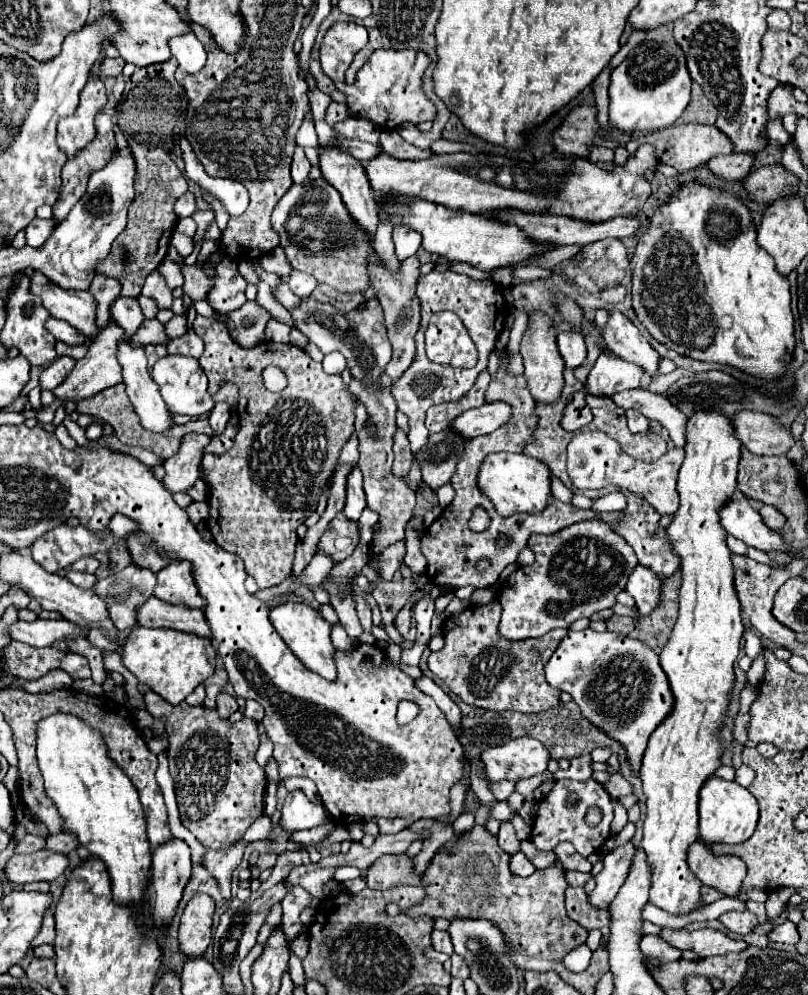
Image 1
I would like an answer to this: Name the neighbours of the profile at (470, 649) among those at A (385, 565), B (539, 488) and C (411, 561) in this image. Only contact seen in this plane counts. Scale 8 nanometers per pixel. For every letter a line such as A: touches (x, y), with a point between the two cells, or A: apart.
A: apart
B: apart
C: apart

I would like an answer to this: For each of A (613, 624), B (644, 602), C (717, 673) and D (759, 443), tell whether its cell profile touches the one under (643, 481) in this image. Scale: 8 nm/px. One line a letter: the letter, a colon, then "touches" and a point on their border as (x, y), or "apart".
A: apart
B: apart
C: touches (677, 481)
D: apart

